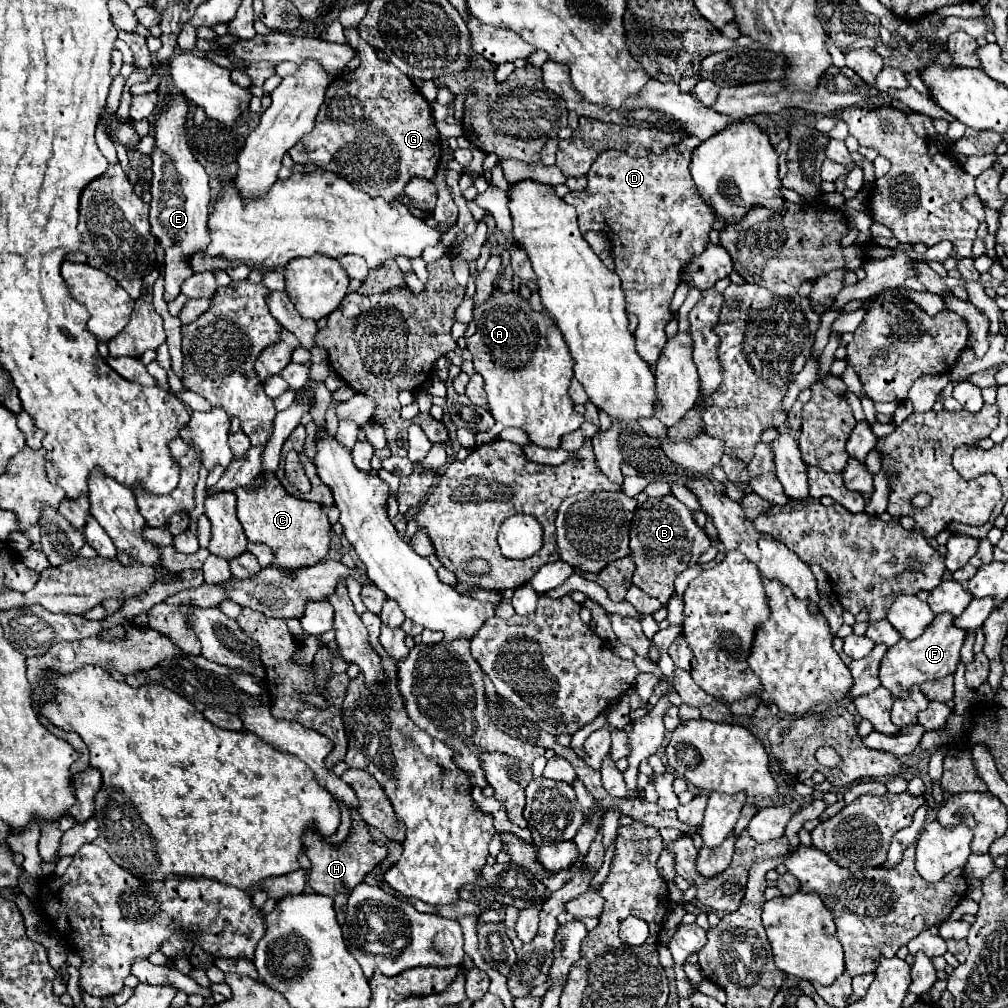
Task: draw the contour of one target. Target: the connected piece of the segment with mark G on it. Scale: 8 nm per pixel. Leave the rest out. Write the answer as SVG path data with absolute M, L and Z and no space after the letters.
M358 28L344 30L348 40L354 42L360 56L360 66L330 82L326 88L324 104L316 116L314 130L300 138L300 142L288 152L296 164L316 164L324 170L336 172L338 176L346 178L352 186L364 190L370 196L382 196L386 202L398 202L398 196L404 192L404 186L414 178L434 180L436 170L440 166L442 146L440 134L436 130L432 110L420 90L412 84L412 80L394 68L390 62L384 62L376 56L372 46L366 46L358 34Z

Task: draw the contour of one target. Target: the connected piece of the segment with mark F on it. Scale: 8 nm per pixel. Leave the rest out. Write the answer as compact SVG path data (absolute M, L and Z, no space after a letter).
M938 614L932 624L924 630L922 636L916 640L904 640L900 638L888 652L884 654L880 662L880 682L884 688L888 688L894 696L906 696L910 688L920 686L926 680L940 680L946 676L952 676L960 662L960 648L966 640L966 630L954 626L952 614Z

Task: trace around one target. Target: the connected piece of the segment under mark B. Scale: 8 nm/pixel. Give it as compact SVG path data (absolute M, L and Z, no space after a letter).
M668 494L662 498L648 498L636 508L630 524L630 556L636 564L632 584L666 604L674 594L674 578L688 568L688 564L682 562L682 556L690 554L690 560L698 560L708 546L710 540L706 532L696 524L688 506L684 506L676 496Z

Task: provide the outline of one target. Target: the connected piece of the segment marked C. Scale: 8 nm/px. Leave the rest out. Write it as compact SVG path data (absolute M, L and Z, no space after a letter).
M270 474L270 478L266 478L266 482L262 482L258 490L244 486L236 492L236 496L236 514L244 526L246 538L250 542L262 542L270 546L274 550L276 564L282 566L288 576L294 576L298 570L314 566L328 556L332 528L320 504L290 496L276 474Z

